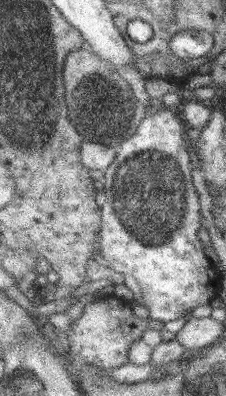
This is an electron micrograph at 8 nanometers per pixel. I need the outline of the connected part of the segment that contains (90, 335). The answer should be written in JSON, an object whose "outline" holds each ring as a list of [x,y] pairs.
{"outline":[[[110,294],[98,300],[91,300],[85,307],[84,315],[76,321],[71,321],[68,332],[70,353],[78,359],[84,359],[91,365],[103,369],[116,369],[124,365],[129,359],[132,344],[142,337],[146,329],[163,330],[163,322],[148,318],[144,320],[134,314],[130,302]]]}

